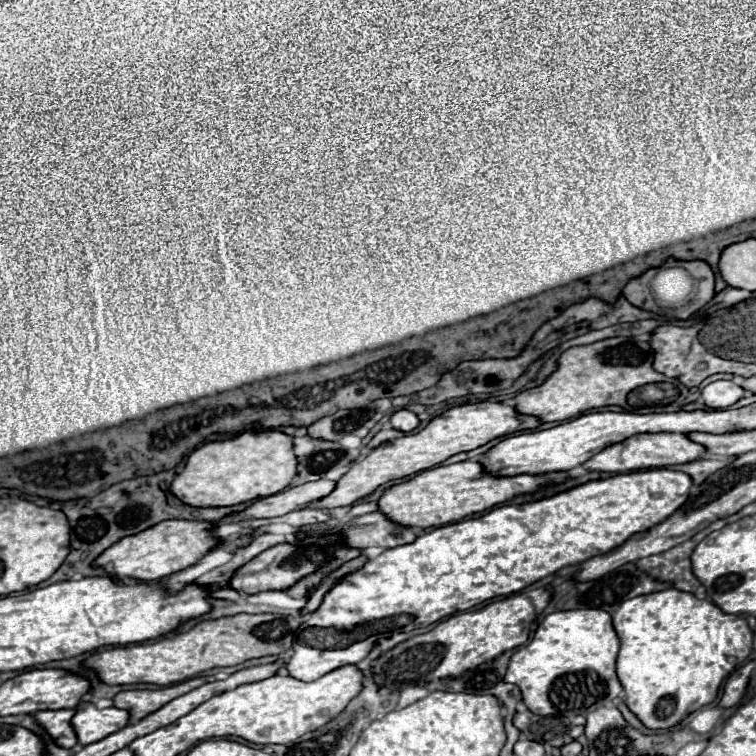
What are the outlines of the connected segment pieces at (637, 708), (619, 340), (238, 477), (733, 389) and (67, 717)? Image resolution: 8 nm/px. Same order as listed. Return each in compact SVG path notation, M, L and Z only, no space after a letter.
M675 587L655 591L655 593L649 593L649 595L637 595L633 599L623 601L623 605L613 613L613 627L615 627L615 631L621 639L621 649L619 649L619 655L617 655L617 675L619 675L619 681L625 689L625 695L627 695L625 703L649 729L671 729L671 727L679 725L689 713L701 709L703 705L713 703L723 679L737 667L737 663L743 663L749 657L749 653L753 651L753 631L749 629L747 621L741 615L723 613L715 603L711 603L707 599L697 599L693 593L685 593L685 591L679 591Z
M613 337L613 339L603 339L591 345L581 345L581 347L571 347L561 353L557 361L557 369L539 385L527 391L521 391L513 401L515 401L515 411L523 415L533 415L539 421L569 421L579 417L581 413L597 407L607 407L607 405L619 405L627 409L627 393L633 391L635 387L647 385L647 383L657 383L657 381L671 381L675 383L683 397L687 397L689 389L683 387L679 381L667 379L665 375L657 375L653 371L653 351L647 341L635 341L631 337Z
M243 431L223 441L211 441L197 447L179 475L171 483L173 495L193 507L231 507L281 493L297 473L293 437L277 431Z
M715 381L701 389L701 399L711 409L727 409L743 397L743 389L735 381Z
M59 709L59 711L37 711L33 715L35 723L39 723L47 735L63 749L73 749L77 745L75 731L71 727L71 717L75 715L73 709Z

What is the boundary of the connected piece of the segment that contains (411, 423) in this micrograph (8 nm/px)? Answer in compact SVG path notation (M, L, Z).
M399 409L399 411L395 411L395 413L391 415L389 423L393 425L393 429L403 431L403 433L409 433L409 431L413 431L413 429L419 425L419 419L417 419L417 415L411 413L409 409Z

